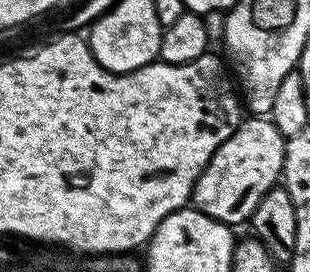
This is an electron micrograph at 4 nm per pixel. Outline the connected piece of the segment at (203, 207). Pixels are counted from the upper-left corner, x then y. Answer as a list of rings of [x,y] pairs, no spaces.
[[[246,118],[204,166],[194,187],[193,207],[231,226],[245,225],[257,204],[279,183],[286,140],[268,118]]]

